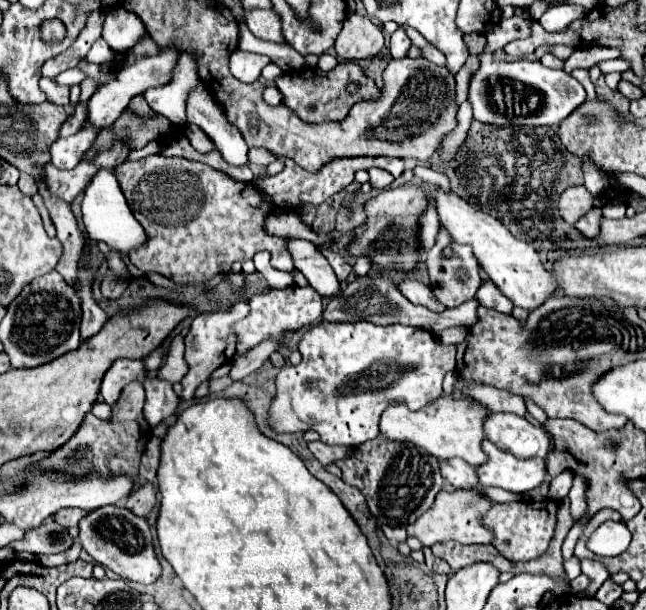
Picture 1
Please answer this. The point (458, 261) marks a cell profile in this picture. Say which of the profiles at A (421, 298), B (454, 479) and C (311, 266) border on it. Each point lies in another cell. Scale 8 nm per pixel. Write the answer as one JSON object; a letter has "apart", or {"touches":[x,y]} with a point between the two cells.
{"A":{"touches":[437,298]},"B":"apart","C":"apart"}

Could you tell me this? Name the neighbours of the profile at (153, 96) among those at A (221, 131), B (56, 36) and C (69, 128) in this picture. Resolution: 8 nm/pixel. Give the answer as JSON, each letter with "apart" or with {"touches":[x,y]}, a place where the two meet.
{"A":{"touches":[185,102]},"B":"apart","C":"apart"}

